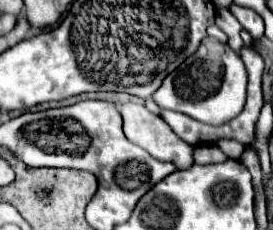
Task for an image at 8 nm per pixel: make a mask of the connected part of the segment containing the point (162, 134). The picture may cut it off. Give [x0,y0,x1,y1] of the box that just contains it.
[119,102,195,170]

